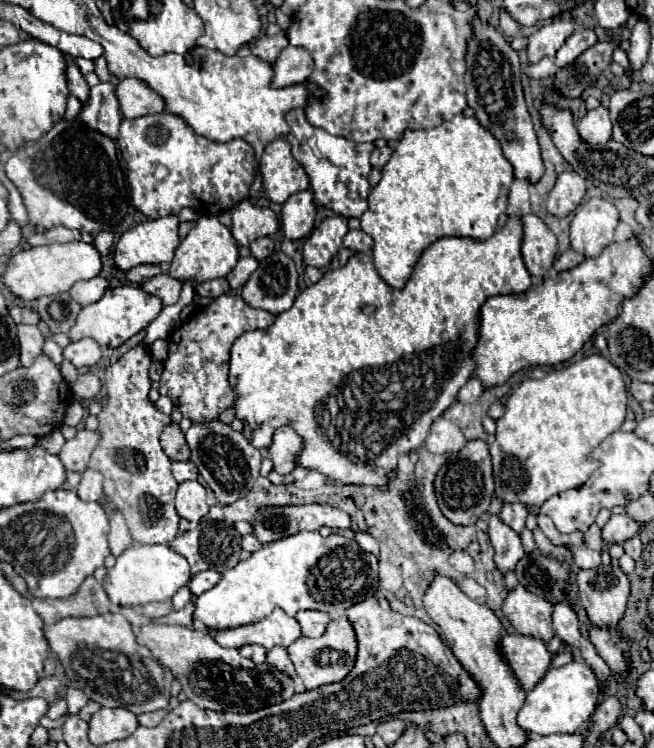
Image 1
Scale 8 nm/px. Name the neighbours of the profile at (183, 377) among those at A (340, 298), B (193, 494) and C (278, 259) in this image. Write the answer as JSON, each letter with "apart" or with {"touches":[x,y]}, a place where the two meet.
{"A":{"touches":[230,356]},"B":"apart","C":{"touches":[257,307]}}

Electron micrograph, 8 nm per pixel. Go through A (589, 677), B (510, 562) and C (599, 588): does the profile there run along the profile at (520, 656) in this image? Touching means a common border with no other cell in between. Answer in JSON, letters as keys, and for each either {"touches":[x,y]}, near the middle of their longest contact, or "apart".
{"A":{"touches":[539,680]},"B":"apart","C":"apart"}

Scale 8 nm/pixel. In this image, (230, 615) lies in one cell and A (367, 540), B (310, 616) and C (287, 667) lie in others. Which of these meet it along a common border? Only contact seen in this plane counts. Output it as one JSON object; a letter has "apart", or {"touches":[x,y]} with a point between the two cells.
{"A":{"touches":[362,550]},"B":{"touches":[311,609]},"C":"apart"}

